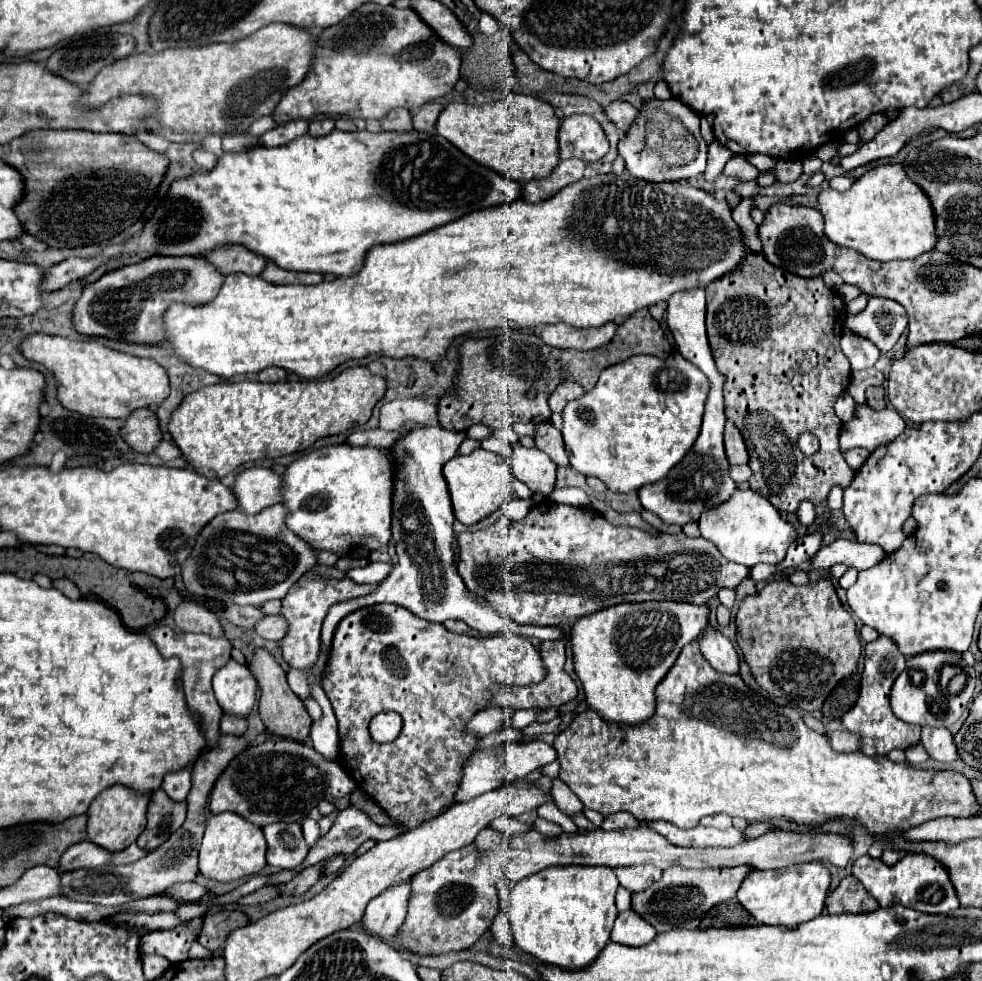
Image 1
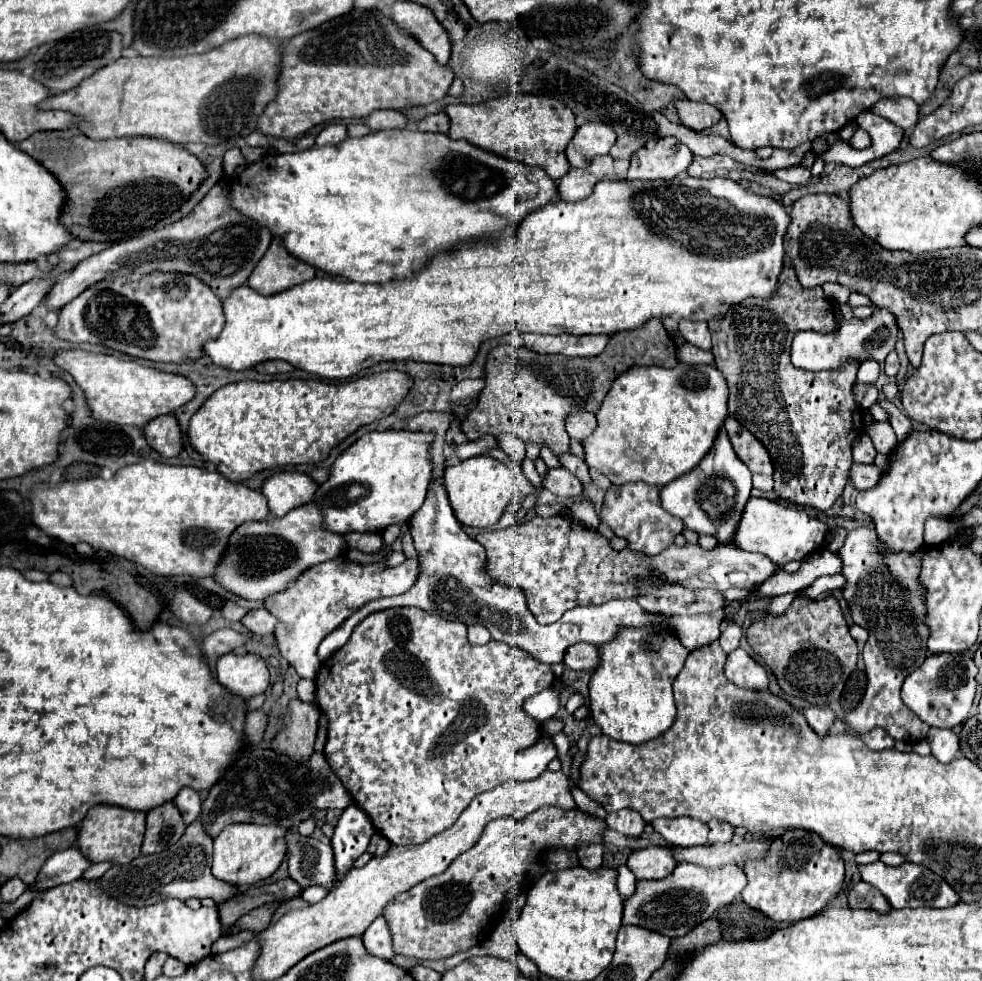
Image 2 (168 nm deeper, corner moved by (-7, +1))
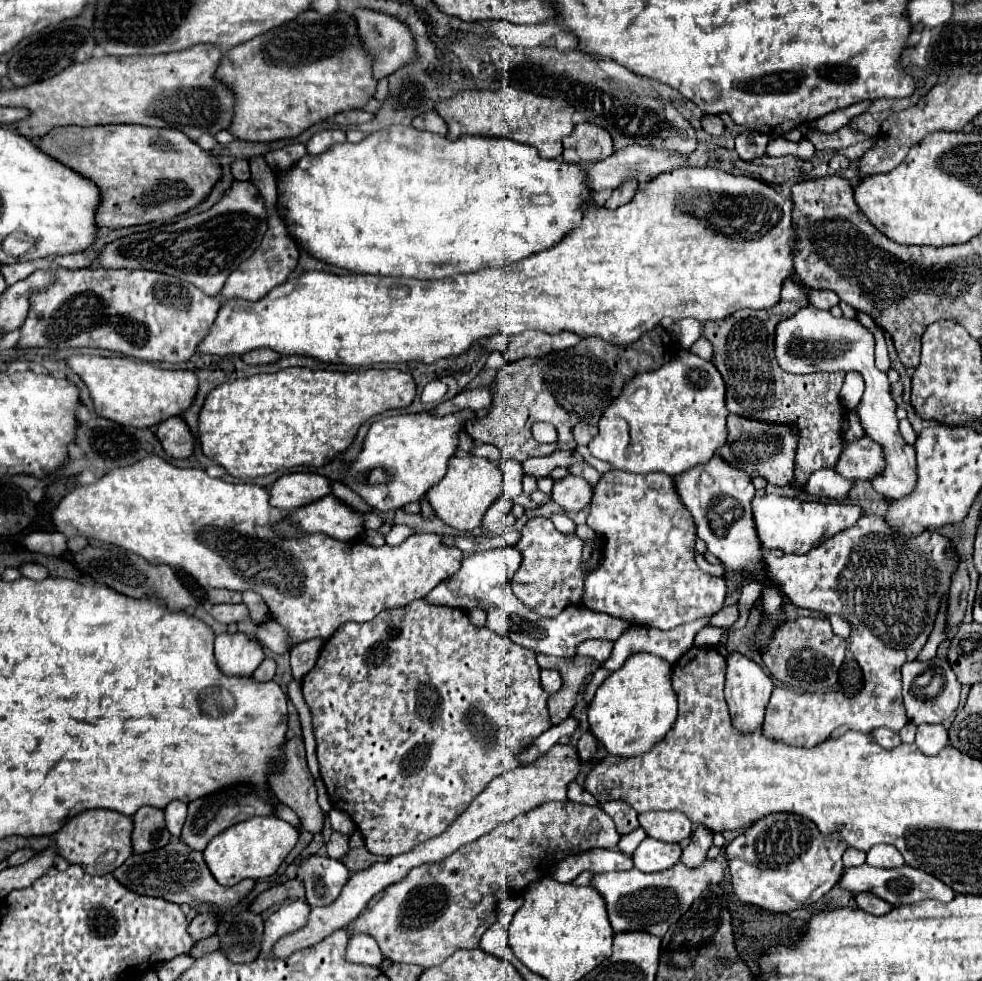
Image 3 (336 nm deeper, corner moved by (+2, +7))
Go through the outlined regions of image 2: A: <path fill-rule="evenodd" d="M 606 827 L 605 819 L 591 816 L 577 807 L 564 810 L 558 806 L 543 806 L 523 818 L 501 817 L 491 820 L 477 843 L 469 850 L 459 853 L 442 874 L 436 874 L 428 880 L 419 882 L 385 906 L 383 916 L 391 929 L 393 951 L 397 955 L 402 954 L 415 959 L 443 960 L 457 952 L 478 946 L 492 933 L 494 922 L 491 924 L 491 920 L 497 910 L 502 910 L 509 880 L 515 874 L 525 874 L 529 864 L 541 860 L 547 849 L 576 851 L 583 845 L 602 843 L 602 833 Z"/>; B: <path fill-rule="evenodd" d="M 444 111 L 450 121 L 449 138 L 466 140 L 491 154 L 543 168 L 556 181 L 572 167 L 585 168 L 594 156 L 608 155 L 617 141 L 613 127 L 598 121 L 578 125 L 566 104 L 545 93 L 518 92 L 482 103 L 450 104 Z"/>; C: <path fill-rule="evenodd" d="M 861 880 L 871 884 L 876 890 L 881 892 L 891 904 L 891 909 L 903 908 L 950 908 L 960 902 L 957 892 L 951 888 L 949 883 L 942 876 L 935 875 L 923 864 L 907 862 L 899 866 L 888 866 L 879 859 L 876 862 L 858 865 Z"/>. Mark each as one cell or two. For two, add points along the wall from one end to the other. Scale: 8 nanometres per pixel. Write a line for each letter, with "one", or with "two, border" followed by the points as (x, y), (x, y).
A: one
B: two, border (578, 125), (564, 149), (565, 157), (571, 167)
C: one

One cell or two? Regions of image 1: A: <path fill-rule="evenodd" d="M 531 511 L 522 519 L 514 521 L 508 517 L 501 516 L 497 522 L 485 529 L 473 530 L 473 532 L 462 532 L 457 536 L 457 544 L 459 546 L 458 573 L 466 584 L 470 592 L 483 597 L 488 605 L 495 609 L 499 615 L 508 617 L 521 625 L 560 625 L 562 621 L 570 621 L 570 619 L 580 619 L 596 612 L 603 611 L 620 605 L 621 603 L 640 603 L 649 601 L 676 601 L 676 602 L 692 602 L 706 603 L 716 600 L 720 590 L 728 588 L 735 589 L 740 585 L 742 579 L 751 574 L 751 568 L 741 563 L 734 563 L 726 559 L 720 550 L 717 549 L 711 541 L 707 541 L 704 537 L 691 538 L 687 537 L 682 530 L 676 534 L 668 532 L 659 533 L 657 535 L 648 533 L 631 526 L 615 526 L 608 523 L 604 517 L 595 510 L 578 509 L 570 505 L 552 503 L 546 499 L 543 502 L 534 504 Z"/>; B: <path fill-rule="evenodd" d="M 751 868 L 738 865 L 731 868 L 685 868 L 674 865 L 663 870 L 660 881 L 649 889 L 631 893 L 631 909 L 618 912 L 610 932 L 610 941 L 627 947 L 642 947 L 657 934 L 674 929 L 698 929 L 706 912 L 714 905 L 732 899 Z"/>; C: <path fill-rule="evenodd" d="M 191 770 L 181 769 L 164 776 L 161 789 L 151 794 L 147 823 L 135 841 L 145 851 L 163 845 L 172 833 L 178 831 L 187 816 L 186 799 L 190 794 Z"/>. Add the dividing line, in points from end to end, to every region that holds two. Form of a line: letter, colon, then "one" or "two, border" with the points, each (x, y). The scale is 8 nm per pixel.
A: one
B: two, border (631, 909), (645, 920), (657, 933)
C: two, border (161, 787), (173, 800), (184, 802)

